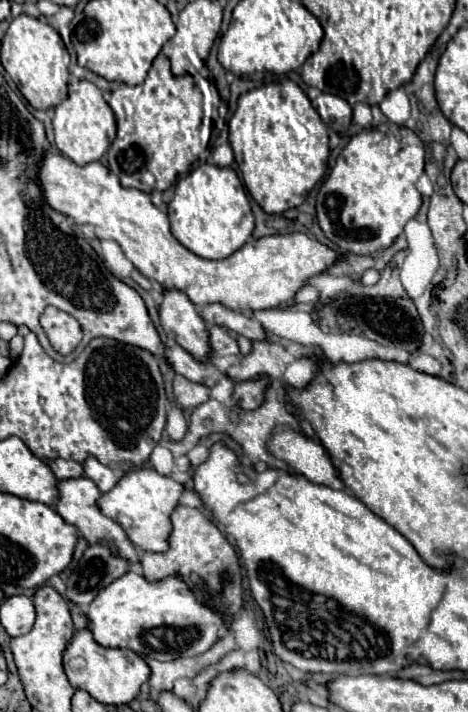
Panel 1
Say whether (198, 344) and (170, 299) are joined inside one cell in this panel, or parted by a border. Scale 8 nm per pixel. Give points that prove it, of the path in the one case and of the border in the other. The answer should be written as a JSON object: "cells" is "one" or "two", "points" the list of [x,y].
{"cells":"one","points":[[189,337],[190,310]]}

